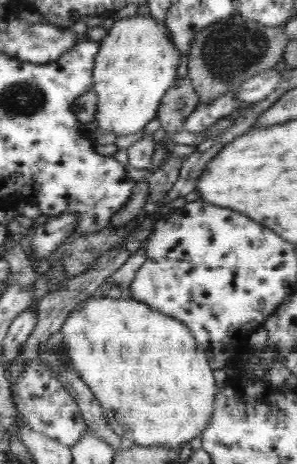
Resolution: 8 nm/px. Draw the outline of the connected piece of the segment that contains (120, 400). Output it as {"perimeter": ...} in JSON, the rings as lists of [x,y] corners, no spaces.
{"perimeter":[[[98,293],[79,303],[60,328],[70,366],[82,378],[103,406],[114,434],[126,444],[145,448],[179,446],[199,436],[213,417],[215,395],[220,393],[212,376],[206,353],[197,344],[191,329],[139,300],[110,298]]]}

